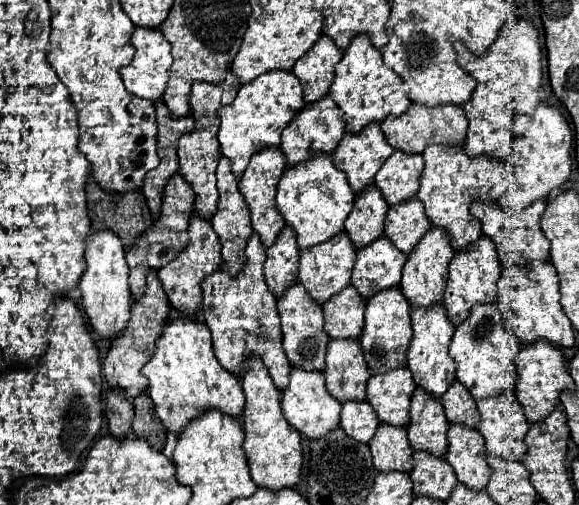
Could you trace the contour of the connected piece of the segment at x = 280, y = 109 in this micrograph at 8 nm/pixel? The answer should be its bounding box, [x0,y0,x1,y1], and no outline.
[218,69,304,179]

